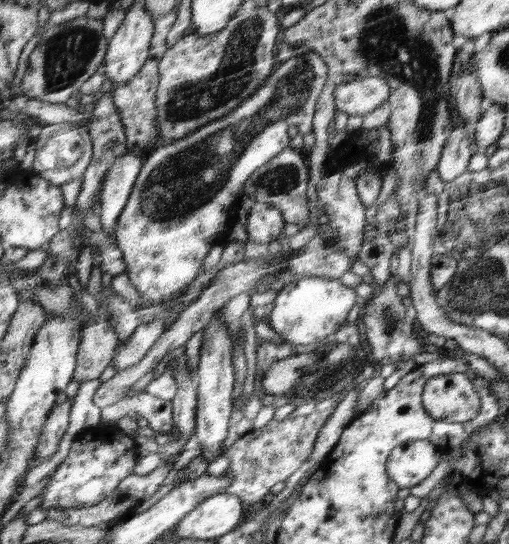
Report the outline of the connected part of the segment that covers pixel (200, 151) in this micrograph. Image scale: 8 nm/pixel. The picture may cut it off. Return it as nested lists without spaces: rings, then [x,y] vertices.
[[[305,45],[296,46],[295,53],[292,60],[281,63],[266,83],[230,114],[206,124],[186,139],[157,146],[145,163],[141,164],[132,192],[117,219],[115,235],[129,281],[150,304],[171,302],[173,290],[181,290],[197,277],[195,274],[201,271],[203,258],[207,256],[211,246],[217,244],[219,230],[221,226],[225,226],[229,212],[240,208],[240,193],[245,182],[258,168],[267,165],[289,147],[289,127],[297,126],[303,137],[313,131],[318,97],[330,82],[329,68],[319,53]]]

